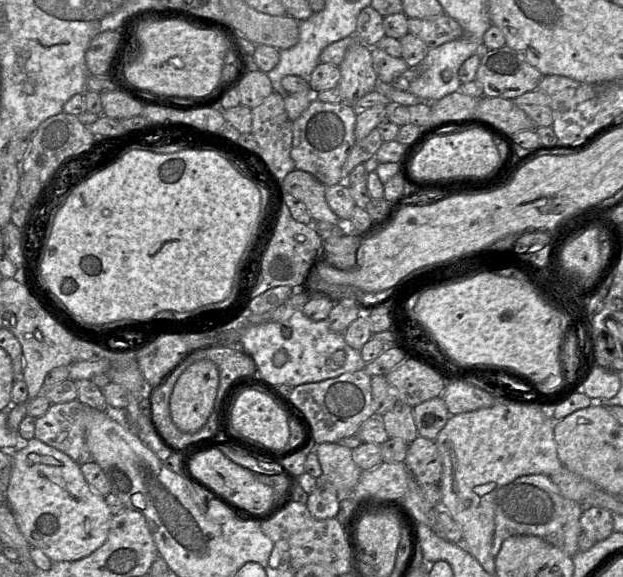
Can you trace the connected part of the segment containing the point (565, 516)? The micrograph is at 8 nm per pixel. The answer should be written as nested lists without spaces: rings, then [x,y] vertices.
[[[525,475],[501,487],[495,499],[495,530],[491,555],[495,558],[501,545],[510,536],[533,535],[559,548],[573,558],[578,552],[582,533],[580,518],[583,507],[565,498],[547,475]]]

